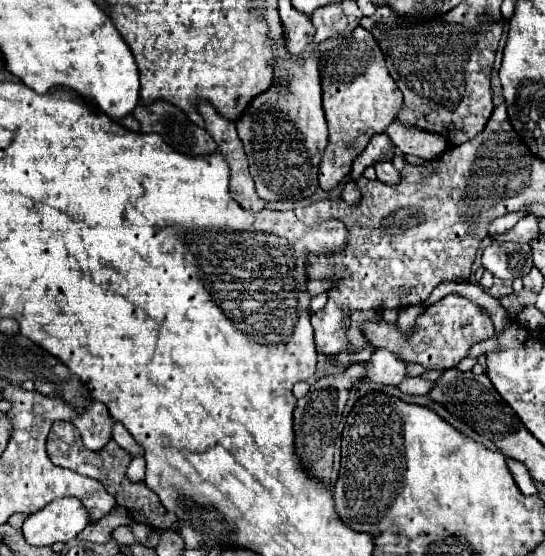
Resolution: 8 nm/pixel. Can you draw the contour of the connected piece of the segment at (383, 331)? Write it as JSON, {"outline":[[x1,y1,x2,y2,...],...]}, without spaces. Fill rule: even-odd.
{"outline":[[446,295,418,317,418,325,410,337,402,337,398,327,386,321,364,323,364,333,376,349,386,347,390,351,398,351,406,363,422,363,426,369,450,369,466,357,474,343,490,339,494,335,494,325,488,313,482,311,476,303,470,303,460,295]]}

